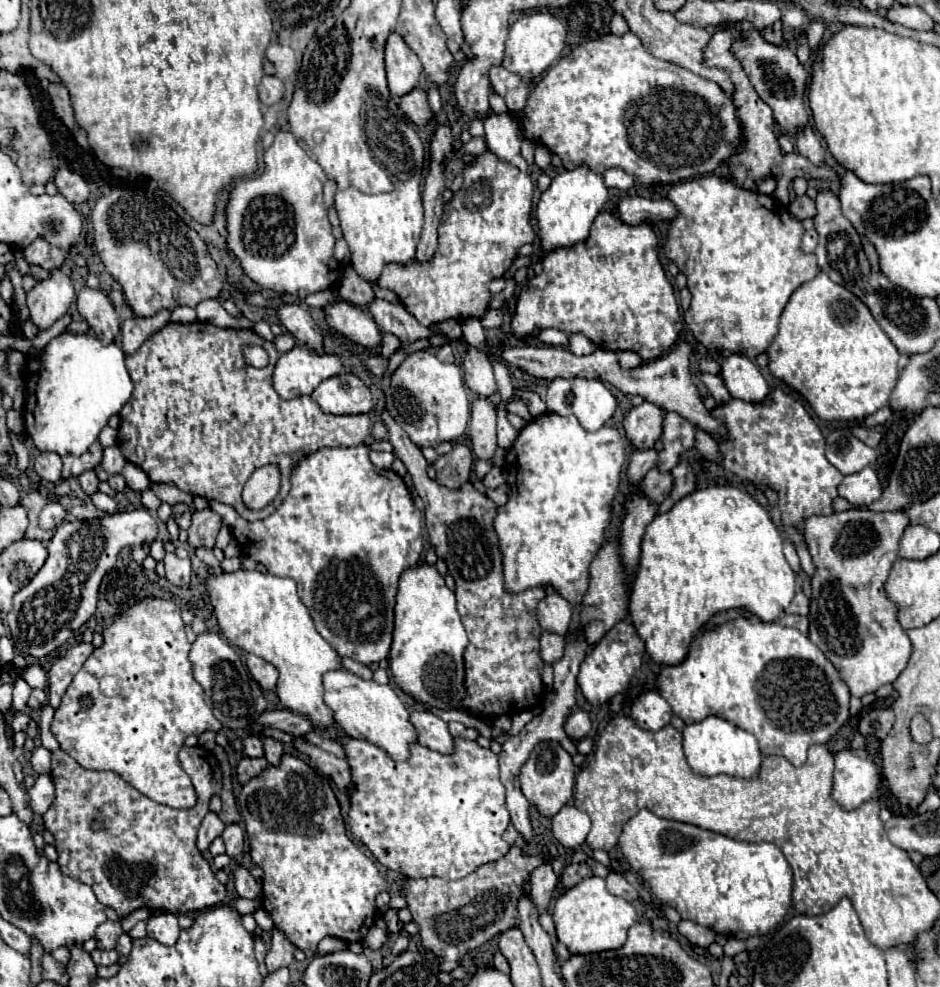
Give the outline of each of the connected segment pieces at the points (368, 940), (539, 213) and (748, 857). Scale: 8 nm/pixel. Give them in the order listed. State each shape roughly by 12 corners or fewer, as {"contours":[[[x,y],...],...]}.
{"contours":[[[377,918],[363,944],[381,950],[389,940],[387,924]],[[587,166],[551,180],[535,210],[543,254],[585,242],[607,202]],[[639,810],[619,848],[661,902],[727,938],[769,934],[793,872]]]}

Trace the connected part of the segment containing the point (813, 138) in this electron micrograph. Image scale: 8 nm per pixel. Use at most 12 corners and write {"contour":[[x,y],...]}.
{"contour":[[811,126],[795,134],[797,152],[825,166],[821,142]]}

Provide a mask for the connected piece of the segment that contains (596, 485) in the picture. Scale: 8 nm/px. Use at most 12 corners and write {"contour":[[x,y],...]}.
{"contour":[[611,426],[519,432],[495,532],[507,590],[575,606],[625,462]]}

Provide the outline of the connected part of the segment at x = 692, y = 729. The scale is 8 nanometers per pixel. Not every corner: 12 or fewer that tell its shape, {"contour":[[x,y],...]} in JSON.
{"contour":[[719,716],[685,726],[699,776],[755,778],[755,736]]}

